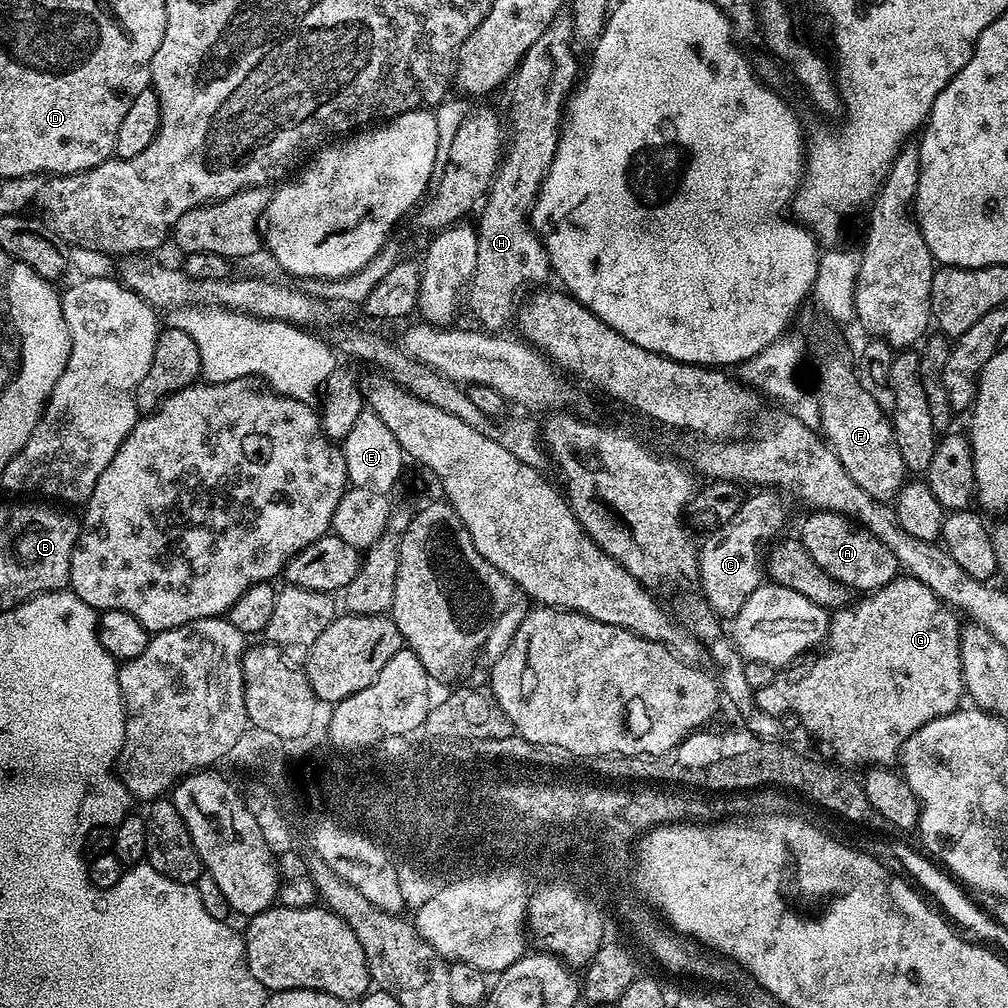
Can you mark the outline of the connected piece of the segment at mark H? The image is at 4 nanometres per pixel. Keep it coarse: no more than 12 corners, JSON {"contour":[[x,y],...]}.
{"contour":[[561,10],[510,82],[512,141],[479,209],[466,289],[510,324],[550,276],[529,220],[578,80]]}

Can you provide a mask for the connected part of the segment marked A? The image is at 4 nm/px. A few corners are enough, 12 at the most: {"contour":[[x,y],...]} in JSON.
{"contour":[[816,510],[798,539],[860,594],[896,579],[894,554],[840,512]]}

